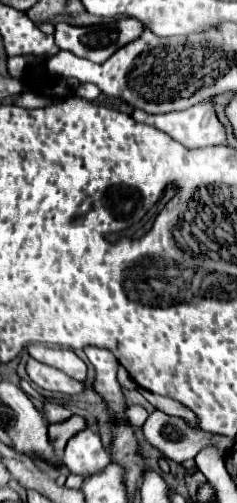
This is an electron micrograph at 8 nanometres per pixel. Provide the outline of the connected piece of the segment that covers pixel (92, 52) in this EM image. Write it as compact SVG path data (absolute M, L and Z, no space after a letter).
M124 17L116 23L74 27L68 23L56 23L56 45L78 57L90 59L94 63L104 63L114 51L118 51L128 41L138 39L142 33L142 23L138 19Z

